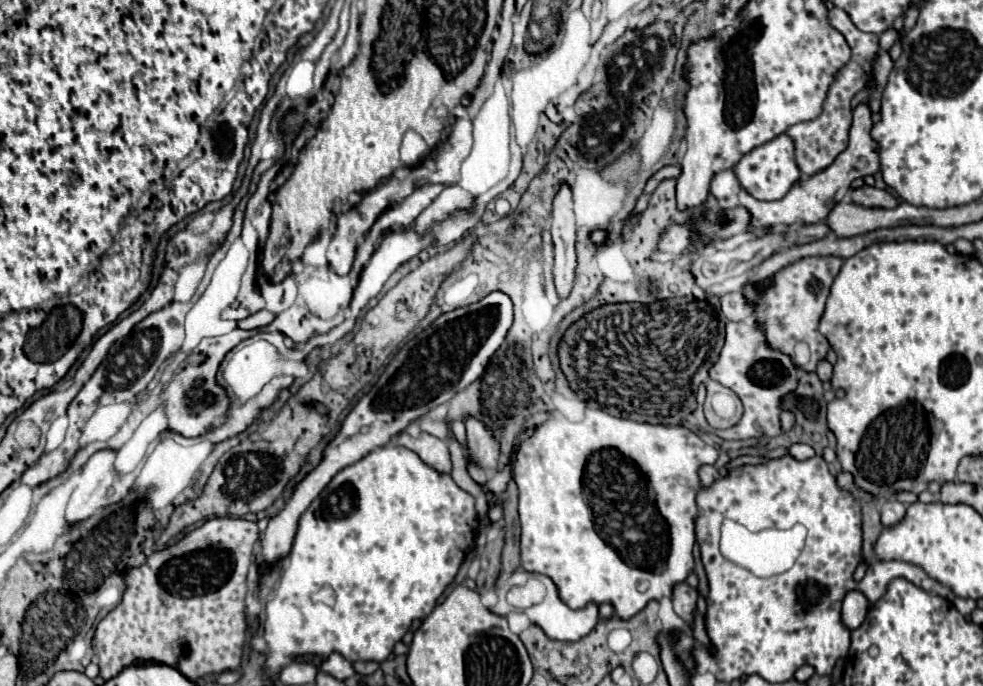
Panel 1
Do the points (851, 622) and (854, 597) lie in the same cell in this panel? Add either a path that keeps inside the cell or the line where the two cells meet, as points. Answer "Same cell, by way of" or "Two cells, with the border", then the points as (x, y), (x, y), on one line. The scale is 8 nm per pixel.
Same cell, by way of (852, 610)

